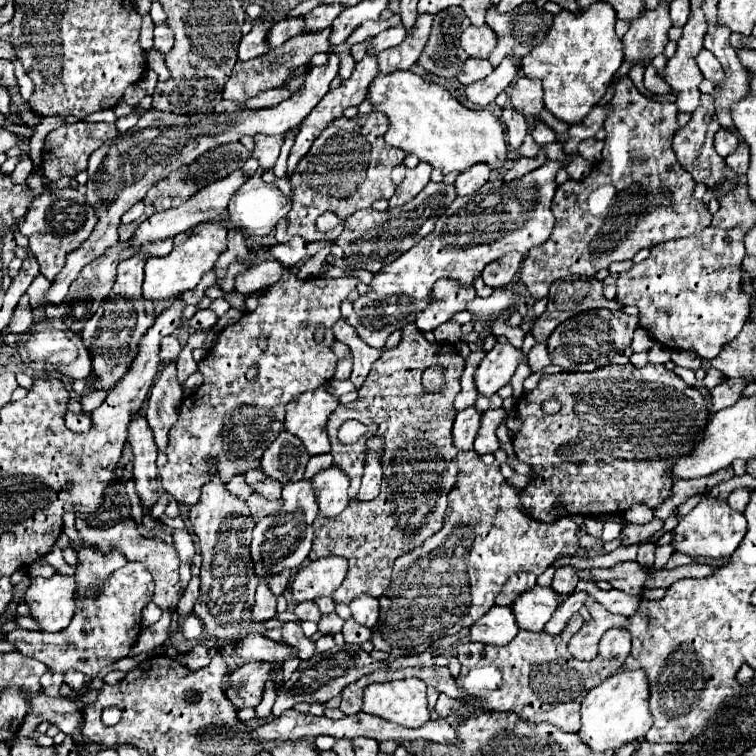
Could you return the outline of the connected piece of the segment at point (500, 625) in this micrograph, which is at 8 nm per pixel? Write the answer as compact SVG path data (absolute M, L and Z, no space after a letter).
M491 607L477 623L473 623L469 635L471 641L489 643L489 645L505 645L509 643L519 631L511 607Z

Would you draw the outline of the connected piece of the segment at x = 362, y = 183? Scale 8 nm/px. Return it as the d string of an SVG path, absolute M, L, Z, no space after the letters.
M379 111L359 113L353 119L339 117L325 127L325 131L311 145L311 151L299 161L291 177L293 207L289 215L285 215L285 219L281 219L281 223L275 227L277 243L285 243L295 235L303 237L305 241L335 241L341 235L343 225L327 235L315 231L315 219L321 213L333 211L341 221L345 221L355 211L369 209L373 201L389 199L395 193L391 171L405 159L407 153L397 147L389 147L383 141L387 129L389 121Z

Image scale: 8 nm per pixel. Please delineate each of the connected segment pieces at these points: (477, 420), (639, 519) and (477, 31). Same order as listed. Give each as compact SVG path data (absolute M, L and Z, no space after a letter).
M475 405L457 413L455 425L453 425L453 441L459 449L465 449L465 451L473 449L473 439L481 427L481 419L483 419L483 413Z
M633 505L629 511L623 513L623 517L629 521L629 523L649 523L653 521L653 509L647 507L647 505Z
M469 25L461 35L461 47L471 57L489 57L495 45L497 45L497 35L495 31L489 29L489 25L483 25L483 27Z

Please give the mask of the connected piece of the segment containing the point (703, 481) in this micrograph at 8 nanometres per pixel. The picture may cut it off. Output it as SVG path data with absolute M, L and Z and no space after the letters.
M731 467L727 469L721 469L709 477L699 477L699 479L677 479L673 483L673 491L671 491L671 497L655 509L655 517L661 517L661 519L667 519L683 501L687 501L689 497L697 495L697 493L703 493L711 487L715 487L717 483L721 481L727 481L727 479L733 479L735 473Z

